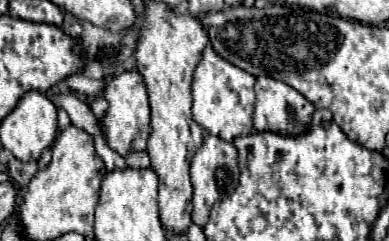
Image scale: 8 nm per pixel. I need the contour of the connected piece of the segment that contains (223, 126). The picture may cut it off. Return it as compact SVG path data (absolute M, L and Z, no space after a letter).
M208 45L202 51L202 57L194 69L192 81L192 119L210 135L216 135L224 141L232 141L240 135L248 135L252 127L254 111L254 75L248 75L244 69L228 63Z

